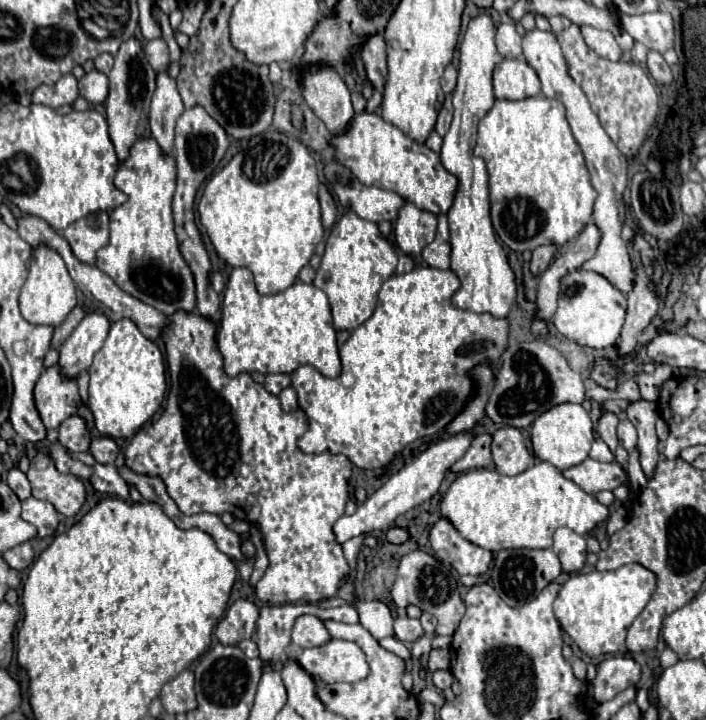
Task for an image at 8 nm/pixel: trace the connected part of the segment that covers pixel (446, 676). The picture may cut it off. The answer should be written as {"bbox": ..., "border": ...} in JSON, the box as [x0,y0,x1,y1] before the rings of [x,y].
{"bbox":[433,669,453,691],"border":[[[437,669],[437,671],[433,671],[433,683],[435,683],[437,689],[443,691],[445,687],[451,687],[453,675],[447,669]]]}

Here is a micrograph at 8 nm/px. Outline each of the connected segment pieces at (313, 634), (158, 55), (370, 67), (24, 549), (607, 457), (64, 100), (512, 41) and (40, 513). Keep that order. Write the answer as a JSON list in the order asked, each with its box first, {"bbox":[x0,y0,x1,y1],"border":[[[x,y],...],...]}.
[{"bbox":[291,615,331,647],"border":[[[315,615],[297,617],[291,637],[293,637],[293,643],[297,647],[315,647],[315,645],[323,645],[331,639],[327,635],[327,629],[325,629],[323,621]]]},{"bbox":[145,37,169,73],"border":[[[157,37],[157,39],[151,39],[147,41],[145,45],[145,55],[147,55],[147,61],[151,63],[151,67],[161,73],[165,71],[167,63],[169,63],[169,49],[167,49],[167,43],[163,37]]]},{"bbox":[361,33,387,93],"border":[[[383,33],[373,35],[371,39],[367,39],[367,43],[363,45],[361,57],[365,61],[365,69],[367,69],[367,77],[373,83],[373,87],[383,93],[385,89],[385,79],[387,79],[387,51],[385,51],[385,39]]]},{"bbox":[1,543,33,571],"border":[[[21,543],[13,549],[7,549],[1,553],[5,563],[17,571],[25,571],[33,563],[33,547],[31,543]]]},{"bbox":[589,439,613,461],"border":[[[597,439],[597,441],[593,443],[589,457],[591,457],[591,459],[597,459],[597,461],[613,461],[613,455],[611,455],[609,447],[607,447],[601,439]]]},{"bbox":[49,75,77,109],"border":[[[65,75],[53,85],[53,97],[49,105],[57,109],[61,105],[73,105],[75,99],[77,99],[77,79],[73,75]]]},{"bbox":[495,23,521,57],"border":[[[501,23],[497,27],[495,43],[503,57],[521,57],[521,35],[515,31],[513,23]]]},{"bbox":[21,497,59,539],"border":[[[35,497],[23,501],[23,513],[21,517],[37,527],[37,537],[43,539],[47,535],[53,535],[53,531],[59,525],[59,515],[55,507],[49,501],[39,501]]]}]

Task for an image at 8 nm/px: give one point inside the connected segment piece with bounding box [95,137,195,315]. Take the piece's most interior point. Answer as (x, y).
(142, 257)

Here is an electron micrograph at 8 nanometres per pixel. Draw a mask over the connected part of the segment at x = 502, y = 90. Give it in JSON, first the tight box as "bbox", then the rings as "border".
{"bbox":[493,59,541,99],"border":[[[503,59],[493,71],[493,91],[497,99],[525,99],[541,93],[535,69],[523,59]]]}

